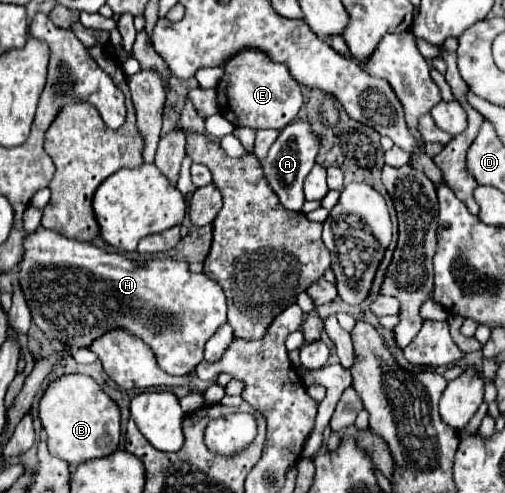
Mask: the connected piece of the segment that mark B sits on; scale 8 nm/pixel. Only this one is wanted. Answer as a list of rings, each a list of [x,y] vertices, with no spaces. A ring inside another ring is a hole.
[[[66,374],[52,380],[40,400],[38,414],[48,436],[50,454],[66,460],[72,466],[84,460],[108,456],[118,448],[120,410],[116,402],[90,376]]]

